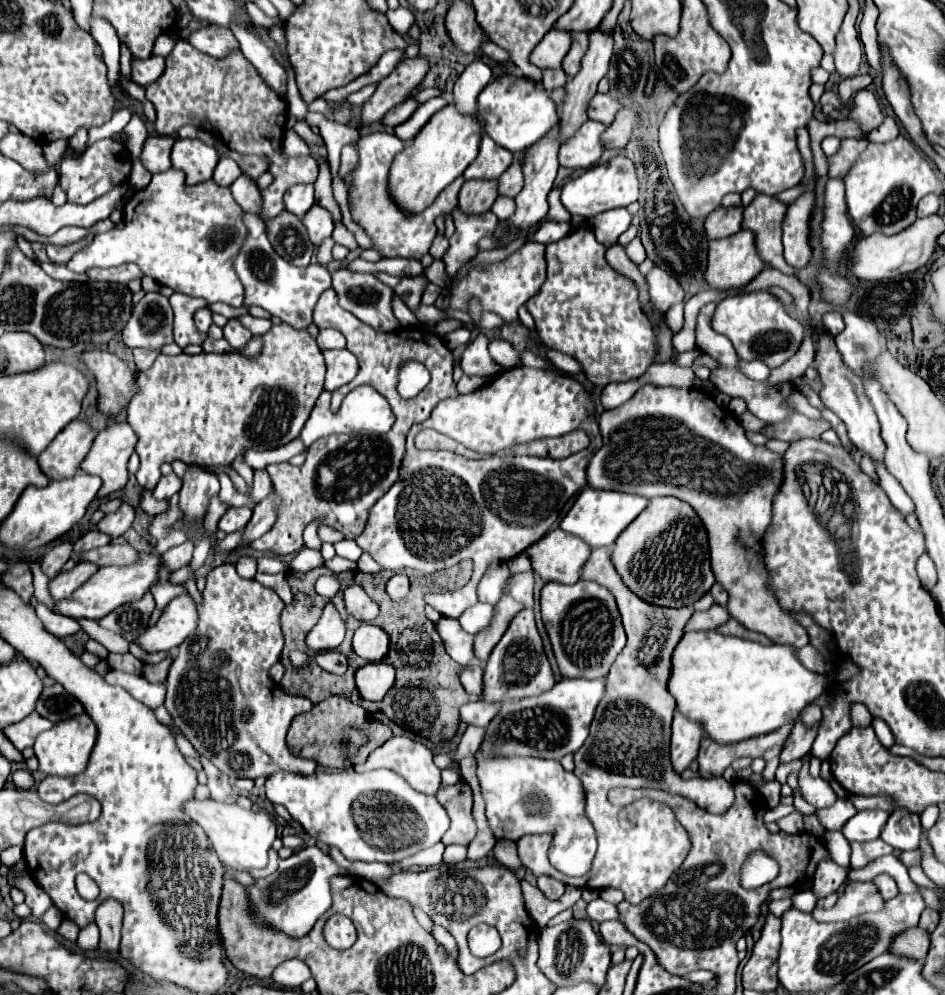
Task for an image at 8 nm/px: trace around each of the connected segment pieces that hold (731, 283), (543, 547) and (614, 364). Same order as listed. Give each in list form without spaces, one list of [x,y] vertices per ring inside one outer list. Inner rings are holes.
[[[739,230],[725,240],[709,242],[709,268],[705,272],[707,282],[713,288],[729,290],[751,282],[765,262],[761,260],[751,230]]]
[[[561,528],[549,532],[529,548],[533,570],[545,582],[561,584],[575,584],[581,578],[581,568],[589,554],[589,544]]]
[[[587,226],[575,228],[557,244],[547,246],[547,280],[541,290],[527,302],[527,308],[535,320],[535,328],[547,348],[561,350],[583,366],[587,378],[593,384],[625,382],[641,376],[653,364],[655,336],[647,316],[643,314],[637,298],[637,290],[629,278],[615,272],[605,262],[605,246],[599,244]]]

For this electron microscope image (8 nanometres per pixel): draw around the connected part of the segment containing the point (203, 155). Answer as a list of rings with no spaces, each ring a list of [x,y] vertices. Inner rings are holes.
[[[177,138],[171,150],[171,162],[175,168],[181,168],[185,172],[187,184],[209,180],[217,166],[217,160],[217,150],[199,138]]]

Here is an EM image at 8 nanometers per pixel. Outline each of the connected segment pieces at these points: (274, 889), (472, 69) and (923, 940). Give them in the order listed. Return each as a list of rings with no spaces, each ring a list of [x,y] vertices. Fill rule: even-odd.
[[[309,846],[293,852],[293,856],[289,856],[287,860],[281,860],[275,874],[255,880],[255,886],[249,888],[249,900],[261,922],[279,928],[289,936],[305,936],[313,928],[313,924],[331,908],[331,878],[341,874],[347,874],[347,870],[341,868],[321,848]]]
[[[473,60],[455,82],[453,96],[457,108],[461,112],[475,112],[477,96],[489,82],[491,82],[491,68],[481,60]]]
[[[911,928],[903,934],[899,934],[899,940],[891,944],[891,952],[899,956],[909,956],[909,958],[925,958],[929,950],[929,934],[921,928]]]

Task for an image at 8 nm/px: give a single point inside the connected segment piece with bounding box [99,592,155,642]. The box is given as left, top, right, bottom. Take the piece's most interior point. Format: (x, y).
(131, 619)

